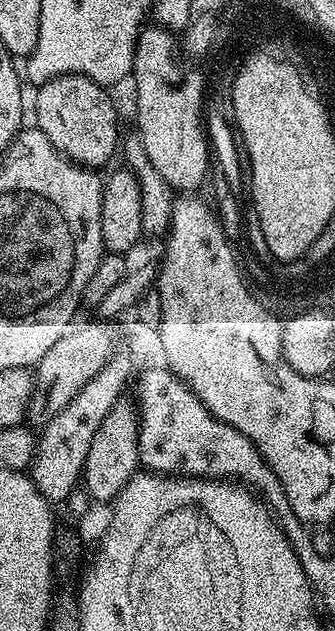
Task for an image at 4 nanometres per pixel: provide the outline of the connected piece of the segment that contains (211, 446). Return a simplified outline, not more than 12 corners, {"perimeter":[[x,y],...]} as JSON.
{"perimeter":[[177,374],[136,382],[141,467],[231,480],[299,543],[278,476]]}

